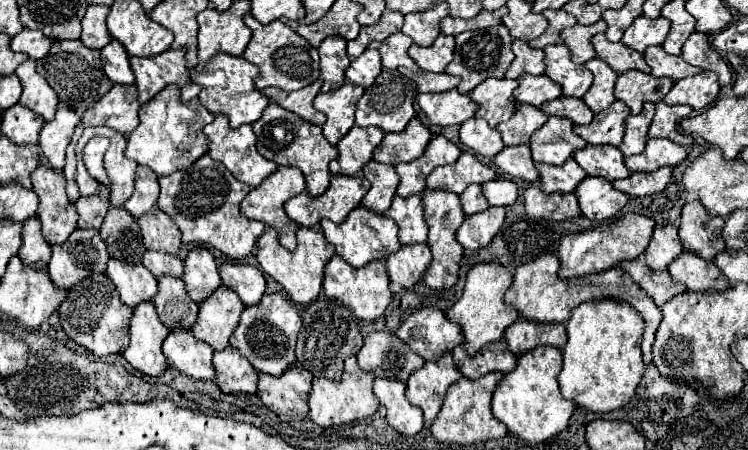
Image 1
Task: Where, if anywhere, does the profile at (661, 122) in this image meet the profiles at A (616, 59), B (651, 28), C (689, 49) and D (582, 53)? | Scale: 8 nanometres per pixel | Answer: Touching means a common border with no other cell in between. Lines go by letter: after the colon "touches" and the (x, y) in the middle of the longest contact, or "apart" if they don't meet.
A: apart
B: apart
C: apart
D: apart

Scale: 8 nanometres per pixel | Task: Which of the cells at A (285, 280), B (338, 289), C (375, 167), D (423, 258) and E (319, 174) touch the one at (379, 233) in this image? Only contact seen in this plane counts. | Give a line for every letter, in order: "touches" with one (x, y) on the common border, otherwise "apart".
A: touches (327, 239)
B: touches (353, 265)
C: touches (371, 210)
D: touches (393, 252)
E: apart

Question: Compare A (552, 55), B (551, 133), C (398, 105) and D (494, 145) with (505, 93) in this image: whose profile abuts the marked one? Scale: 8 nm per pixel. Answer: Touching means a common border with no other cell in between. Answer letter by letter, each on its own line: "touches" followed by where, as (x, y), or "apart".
A: apart
B: apart
C: apart
D: touches (485, 121)

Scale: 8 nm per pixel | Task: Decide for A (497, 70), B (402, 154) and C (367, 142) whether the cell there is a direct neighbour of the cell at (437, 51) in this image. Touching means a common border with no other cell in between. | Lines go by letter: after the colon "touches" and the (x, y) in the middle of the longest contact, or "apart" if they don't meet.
A: touches (452, 55)
B: apart
C: apart

